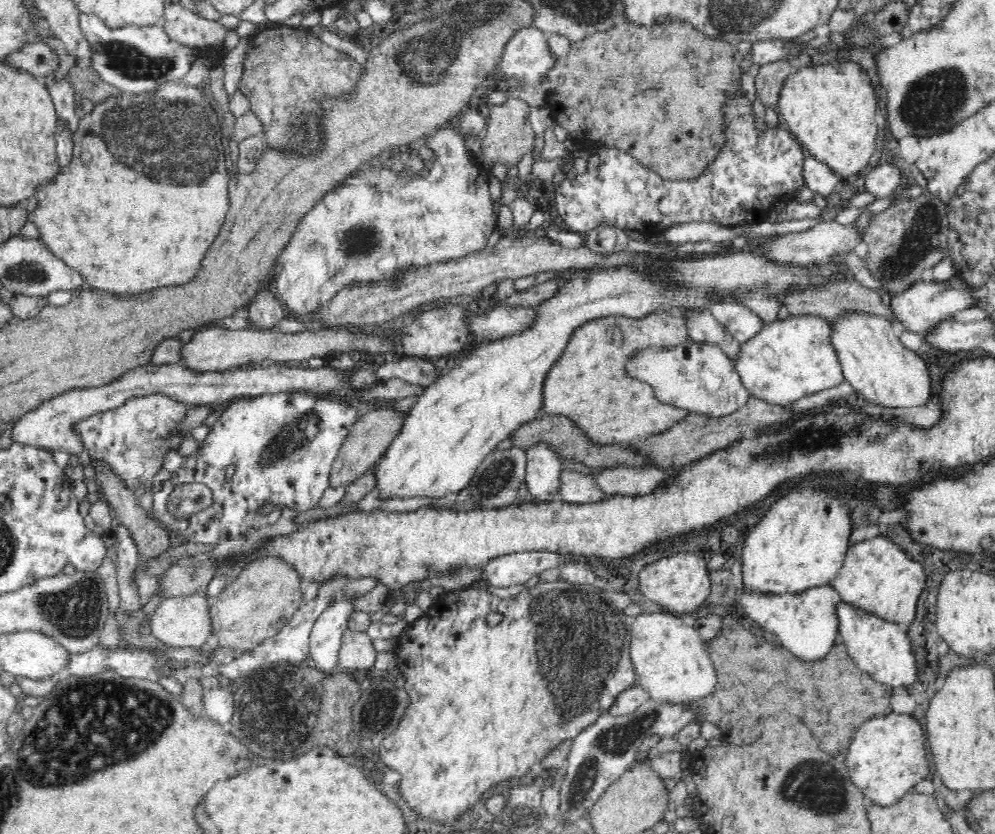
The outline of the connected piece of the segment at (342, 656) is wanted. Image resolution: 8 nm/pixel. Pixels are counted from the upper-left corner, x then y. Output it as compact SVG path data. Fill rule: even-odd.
M348 627L342 636L337 664L345 669L372 671L376 656L378 652L370 636L365 631Z

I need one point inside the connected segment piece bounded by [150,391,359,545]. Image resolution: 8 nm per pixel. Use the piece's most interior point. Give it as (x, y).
(278, 448)

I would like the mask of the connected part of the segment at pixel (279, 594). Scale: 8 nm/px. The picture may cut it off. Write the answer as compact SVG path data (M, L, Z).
M262 555L255 556L251 559L249 563L245 564L245 567L241 570L236 579L226 585L220 594L211 602L211 614L213 615L213 634L218 638L218 646L219 648L232 648L232 650L238 650L240 652L248 652L252 651L254 648L261 646L264 641L266 641L270 637L274 637L286 624L289 624L292 621L293 615L298 611L298 607L304 601L304 590L302 588L305 586L305 580L302 578L302 575L298 573L298 569L292 565L292 563L288 563L286 559L282 557L278 557L278 555Z

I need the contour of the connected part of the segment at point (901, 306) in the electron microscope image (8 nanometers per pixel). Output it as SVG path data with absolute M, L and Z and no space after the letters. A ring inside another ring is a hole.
M955 274L945 282L938 282L938 280L934 280L934 282L916 281L904 292L898 295L893 294L889 300L896 317L902 321L901 326L910 332L923 335L932 332L940 322L954 318L956 314L960 314L964 310L978 307L973 287L970 281Z

